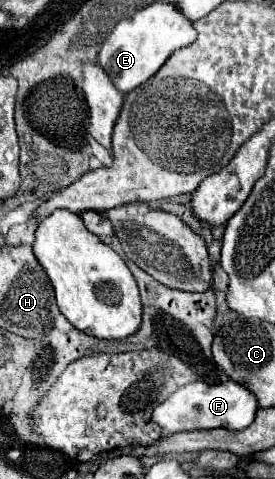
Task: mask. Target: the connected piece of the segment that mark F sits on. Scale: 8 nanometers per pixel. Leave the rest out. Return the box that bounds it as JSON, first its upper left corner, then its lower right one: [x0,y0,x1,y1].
[153,381,257,433]

